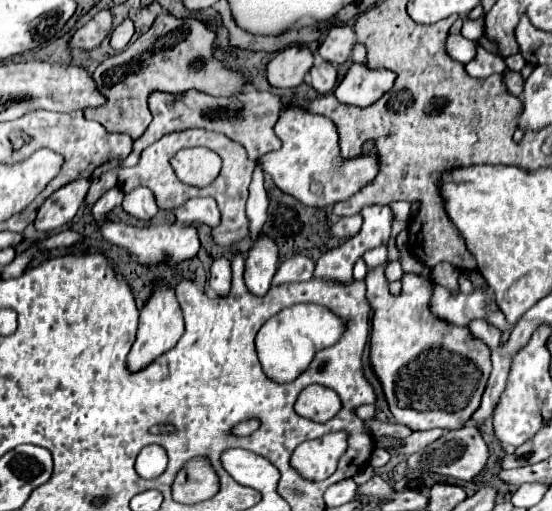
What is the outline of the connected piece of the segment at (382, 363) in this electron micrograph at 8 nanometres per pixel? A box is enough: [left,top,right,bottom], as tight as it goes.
[366,265,492,431]

